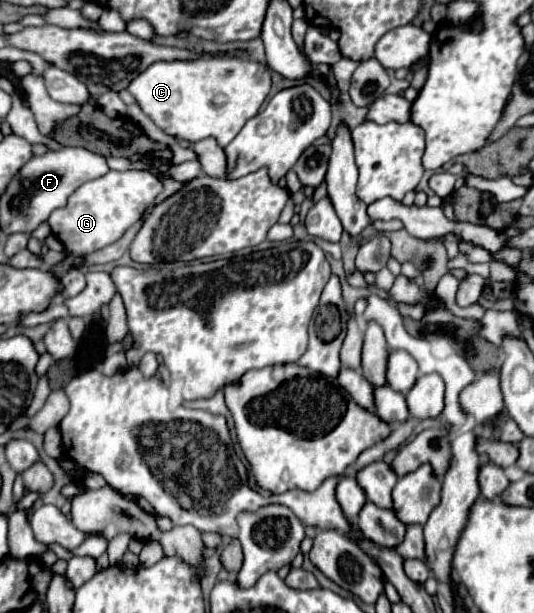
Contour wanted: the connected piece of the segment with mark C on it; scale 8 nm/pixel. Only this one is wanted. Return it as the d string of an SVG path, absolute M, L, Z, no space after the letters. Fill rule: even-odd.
M201 57L195 61L157 61L149 65L141 75L137 75L127 91L135 97L137 105L145 115L153 119L153 123L171 137L187 139L191 143L215 137L221 147L225 147L245 125L247 119L255 117L271 91L271 71L267 65L261 65L243 57Z

